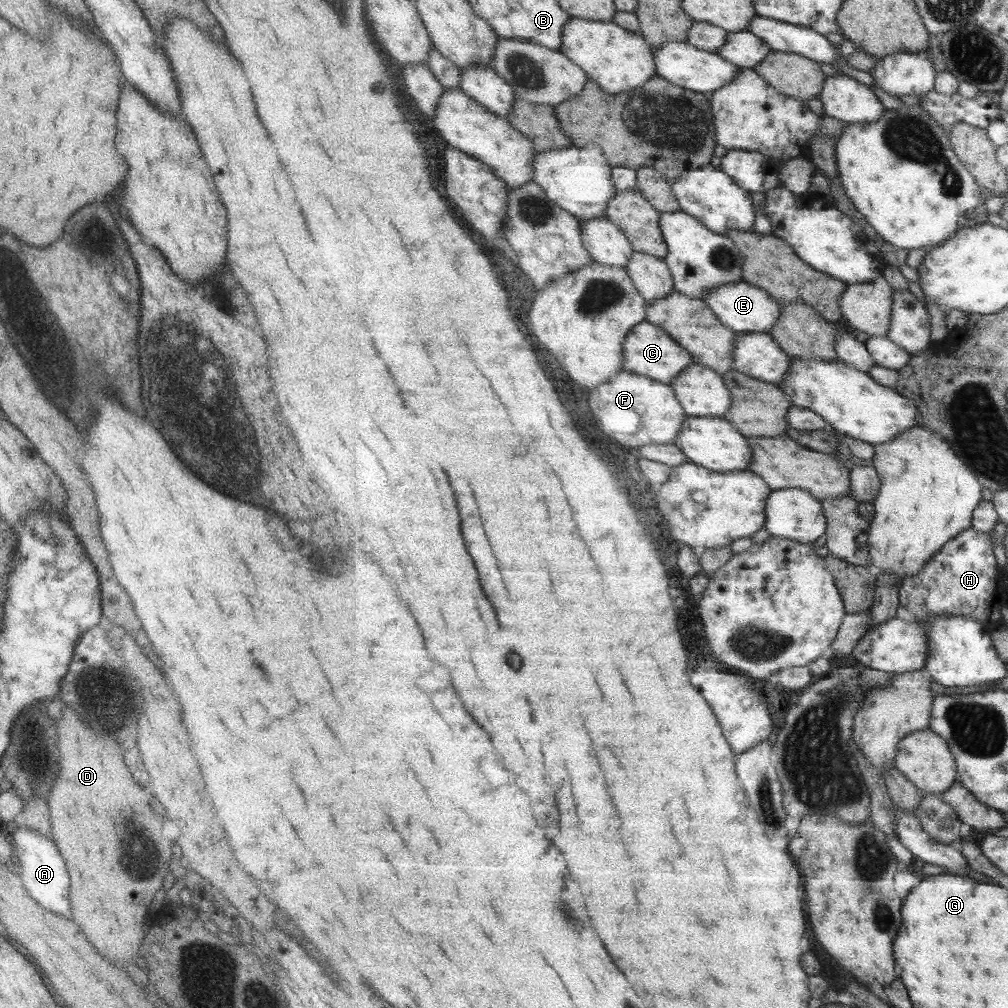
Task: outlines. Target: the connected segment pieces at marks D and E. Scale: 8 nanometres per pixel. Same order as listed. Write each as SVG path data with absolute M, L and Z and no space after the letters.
M65 706L62 710L61 719L55 720L55 726L58 740L57 752L59 772L49 791L46 803L48 804L49 820L51 823L51 835L49 838L55 843L61 858L63 858L68 877L70 878L68 892L70 912L68 916L75 921L86 937L86 941L95 948L95 951L97 951L101 957L107 958L109 962L121 962L123 965L130 964L135 966L135 958L142 955L141 940L143 940L143 928L141 928L141 923L143 922L143 916L148 913L147 910L151 906L150 902L153 898L153 894L161 888L163 876L168 872L168 860L172 854L170 848L173 843L171 840L161 835L163 820L161 820L161 816L157 816L157 814L149 808L149 792L147 792L145 788L141 788L137 782L133 782L133 778L129 776L129 770L127 770L127 766L123 764L123 758L121 758L121 754L119 754L119 746L117 746L115 742L111 742L109 738L93 736L93 732L83 724L79 716L68 706Z
M747 281L713 287L702 299L723 321L723 324L737 333L771 332L778 318L782 316L782 305L779 305L769 292Z

